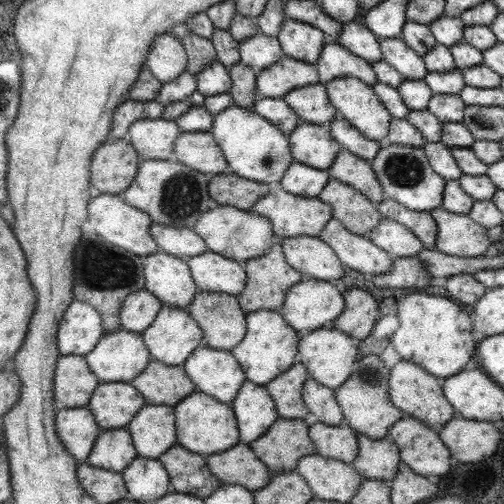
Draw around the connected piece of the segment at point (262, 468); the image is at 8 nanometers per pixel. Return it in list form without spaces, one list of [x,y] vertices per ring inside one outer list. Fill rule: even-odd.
[[[235,444],[233,448],[229,448],[225,452],[218,452],[204,457],[207,470],[217,477],[221,484],[239,484],[247,490],[259,490],[270,481],[268,468],[249,450],[247,444]]]

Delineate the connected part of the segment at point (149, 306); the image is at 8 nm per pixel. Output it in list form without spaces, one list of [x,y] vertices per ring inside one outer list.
[[[144,288],[129,293],[119,310],[121,328],[129,332],[141,333],[149,324],[163,303]]]

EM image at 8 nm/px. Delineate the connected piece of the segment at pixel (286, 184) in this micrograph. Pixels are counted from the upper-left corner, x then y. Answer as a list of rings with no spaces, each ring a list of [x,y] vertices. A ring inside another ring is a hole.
[[[295,161],[291,162],[285,171],[278,185],[297,196],[316,197],[331,179],[328,169],[317,170]]]

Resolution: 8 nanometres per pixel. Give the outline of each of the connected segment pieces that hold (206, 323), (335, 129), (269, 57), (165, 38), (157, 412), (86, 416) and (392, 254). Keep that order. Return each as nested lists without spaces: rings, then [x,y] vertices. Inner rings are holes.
[[[198,291],[185,309],[202,330],[202,345],[209,348],[230,351],[239,344],[246,332],[246,312],[239,306],[235,295]]]
[[[343,118],[334,119],[327,127],[331,138],[339,145],[340,149],[345,149],[359,158],[372,161],[382,144],[377,144],[373,140],[368,140],[362,136],[347,120]]]
[[[261,32],[238,43],[240,61],[250,66],[256,75],[277,62],[284,54],[274,36]]]
[[[161,33],[151,41],[144,64],[157,80],[169,82],[186,70],[185,49],[173,34]]]
[[[164,404],[143,405],[125,428],[139,457],[156,459],[177,444],[174,410]]]
[[[87,406],[59,409],[55,413],[55,430],[61,444],[75,458],[77,465],[85,462],[101,432]]]
[[[382,218],[379,224],[368,231],[366,235],[391,259],[416,257],[424,247],[415,234],[395,220]]]

